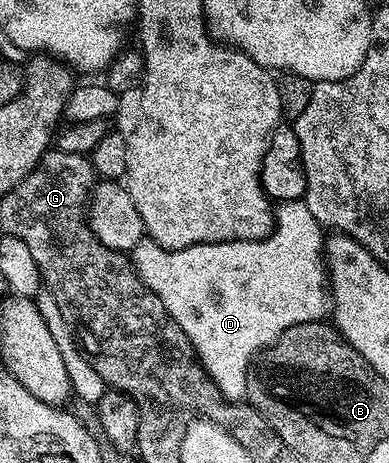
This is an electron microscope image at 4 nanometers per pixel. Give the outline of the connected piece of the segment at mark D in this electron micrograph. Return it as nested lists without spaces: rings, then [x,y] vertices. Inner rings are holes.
[[[305,200],[284,201],[274,209],[274,230],[268,236],[259,241],[225,241],[224,243],[200,243],[192,247],[183,249],[165,249],[160,247],[160,243],[144,239],[132,251],[132,260],[135,269],[137,269],[143,283],[157,295],[160,303],[168,307],[168,315],[176,319],[176,323],[188,335],[192,347],[198,352],[198,358],[202,361],[202,368],[205,376],[210,377],[220,387],[222,396],[230,402],[241,402],[246,397],[246,388],[248,387],[248,371],[253,365],[255,357],[263,349],[275,341],[288,327],[296,327],[300,323],[312,323],[313,321],[326,321],[332,313],[332,298],[330,296],[330,286],[328,284],[328,270],[326,268],[326,259],[324,256],[324,230],[322,224],[308,211]]]

